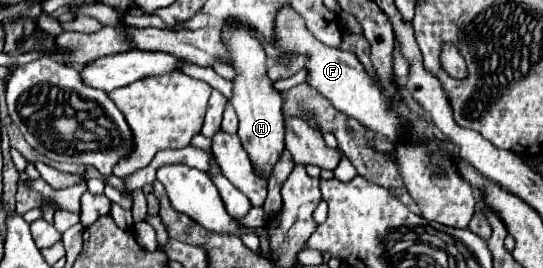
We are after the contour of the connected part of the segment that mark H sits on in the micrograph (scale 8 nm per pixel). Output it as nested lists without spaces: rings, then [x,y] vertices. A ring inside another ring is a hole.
[[[228,17],[222,21],[220,27],[222,33],[222,43],[228,49],[230,55],[230,65],[236,71],[232,79],[232,97],[230,103],[236,109],[240,129],[238,137],[242,141],[242,147],[246,149],[252,165],[260,173],[264,181],[272,177],[272,171],[276,163],[280,161],[284,153],[284,121],[282,121],[282,97],[276,93],[272,87],[272,81],[268,77],[268,67],[266,67],[266,53],[260,41],[252,35],[252,29],[242,21],[240,17]]]

